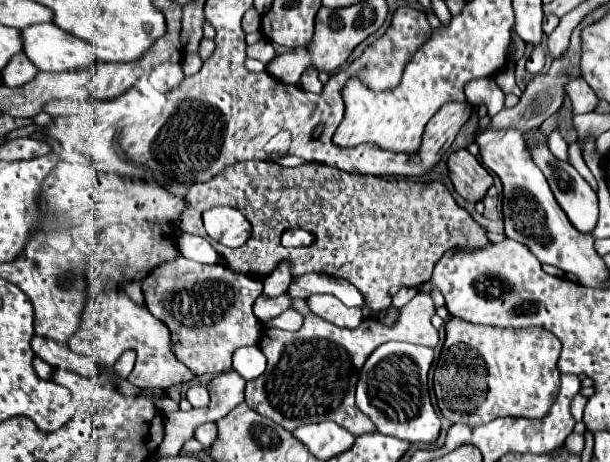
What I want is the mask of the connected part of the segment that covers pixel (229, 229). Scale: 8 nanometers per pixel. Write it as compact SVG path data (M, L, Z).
M213 207L203 213L203 225L211 239L227 245L241 247L249 239L249 221L233 207Z

